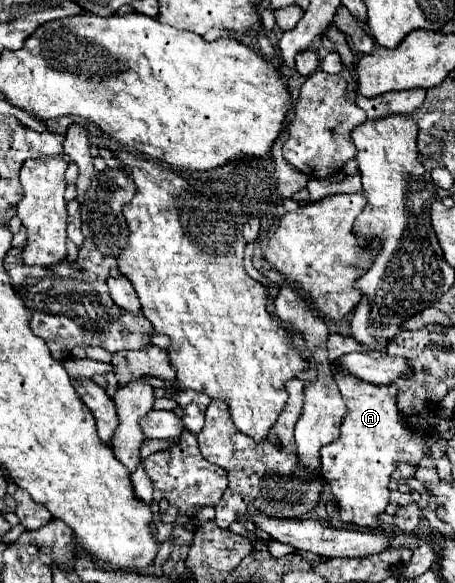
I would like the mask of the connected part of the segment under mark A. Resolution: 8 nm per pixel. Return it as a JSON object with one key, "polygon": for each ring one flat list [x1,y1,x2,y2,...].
{"polygon":[[335,374,335,382,341,390,347,414,345,422,341,422,341,436,321,448,321,474,331,488,339,516,345,524,379,528,379,516,389,506,391,490,387,484,397,470,397,462,405,460,419,464,425,458,425,440,417,430,401,424,397,390,391,384,371,386,347,374]]}

